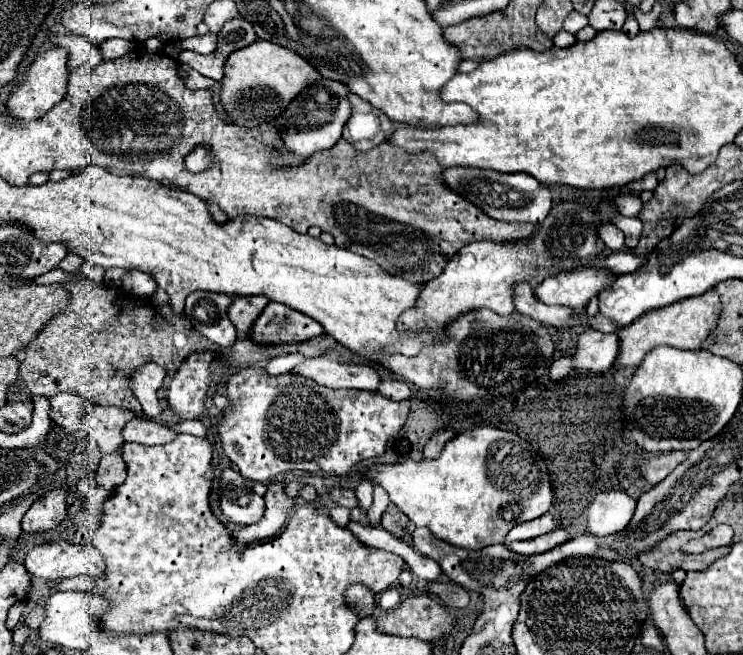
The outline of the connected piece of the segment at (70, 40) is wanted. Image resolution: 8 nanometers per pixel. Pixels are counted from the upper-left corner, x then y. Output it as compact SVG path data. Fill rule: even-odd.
M82 35L54 37L54 43L68 49L68 53L70 53L70 71L74 71L80 65L96 67L98 63L104 61L100 49L94 43L90 43L90 39L86 39Z

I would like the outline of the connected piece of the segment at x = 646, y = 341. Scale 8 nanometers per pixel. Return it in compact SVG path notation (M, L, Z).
M708 291L700 297L690 297L680 303L668 305L668 309L656 309L652 313L644 313L640 321L634 321L628 329L620 329L620 355L616 361L618 367L632 367L640 365L644 355L658 345L670 345L676 349L700 349L706 337L716 329L718 317L722 313L722 301L718 291Z

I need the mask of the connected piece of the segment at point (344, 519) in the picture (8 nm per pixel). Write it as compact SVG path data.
M334 507L334 509L330 509L330 517L338 523L338 525L342 525L342 527L346 527L348 523L350 523L350 509L344 509L344 507Z

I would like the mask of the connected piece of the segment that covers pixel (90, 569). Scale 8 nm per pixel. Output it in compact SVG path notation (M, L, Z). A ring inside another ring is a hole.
M46 543L28 551L24 567L32 583L50 583L76 575L98 577L104 571L104 561L94 545L76 547L70 543Z

